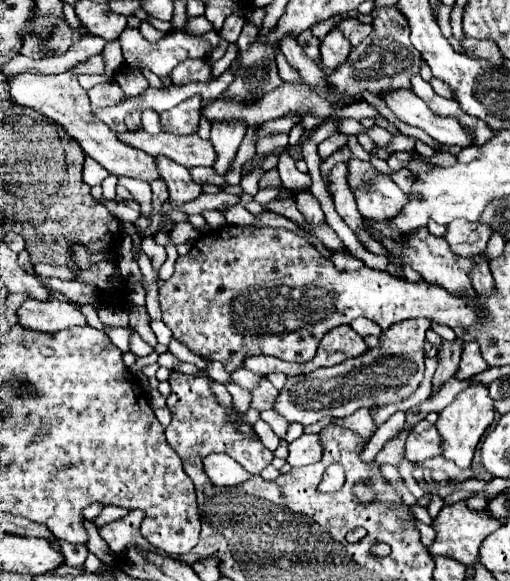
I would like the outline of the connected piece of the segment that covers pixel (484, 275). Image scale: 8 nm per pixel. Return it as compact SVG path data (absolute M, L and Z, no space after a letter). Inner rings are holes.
M480 260L478 266L470 272L472 278L472 286L478 294L490 294L494 288L494 280L492 280L492 272L486 260Z

